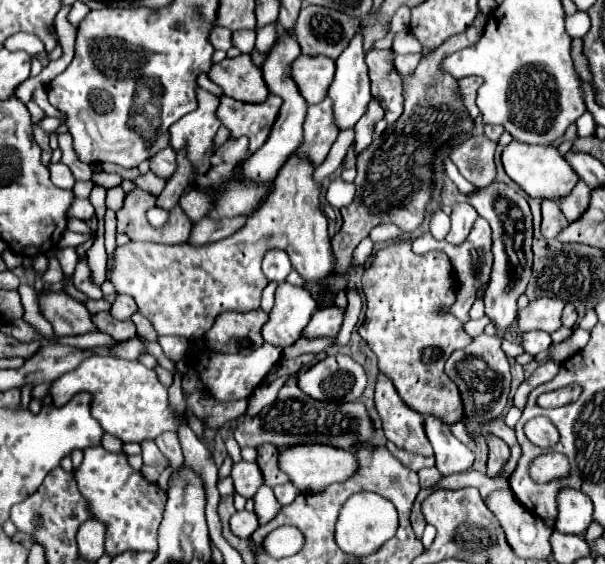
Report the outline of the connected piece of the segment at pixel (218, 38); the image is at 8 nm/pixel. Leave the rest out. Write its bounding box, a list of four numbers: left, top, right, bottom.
[210,28,234,50]

